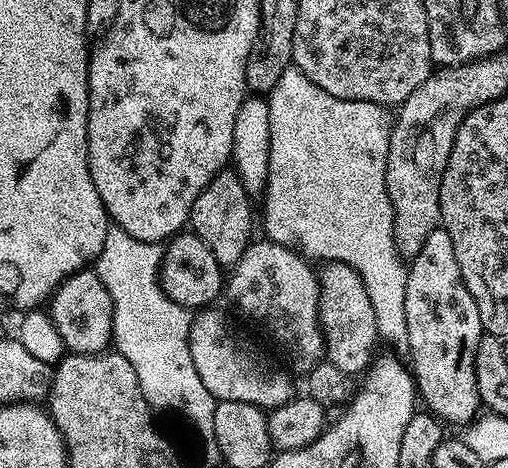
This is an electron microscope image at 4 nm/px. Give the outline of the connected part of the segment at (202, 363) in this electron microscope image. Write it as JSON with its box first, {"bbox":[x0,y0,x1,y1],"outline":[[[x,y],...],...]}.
{"bbox":[190,309,295,409],"outline":[[[214,309],[199,310],[190,325],[192,365],[196,365],[196,373],[200,373],[204,389],[208,389],[215,400],[248,401],[263,409],[279,407],[295,398],[293,381],[282,371],[269,371],[244,344],[238,343],[225,317],[210,310]]]}

